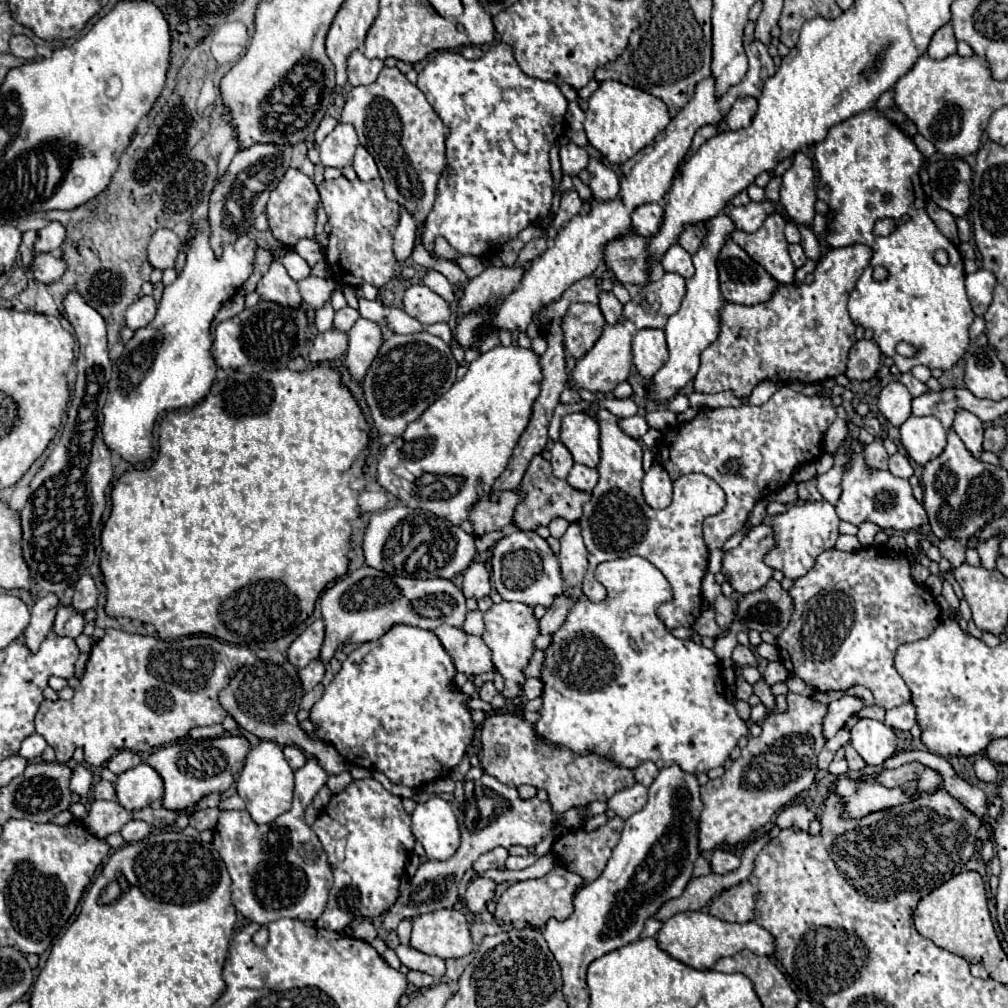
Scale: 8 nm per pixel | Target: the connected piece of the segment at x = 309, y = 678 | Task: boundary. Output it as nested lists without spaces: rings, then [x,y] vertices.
[[[314,659],[312,663],[308,663],[304,669],[298,671],[300,679],[302,679],[302,687],[304,691],[310,691],[314,685],[318,685],[322,681],[326,673],[326,663],[322,659]]]

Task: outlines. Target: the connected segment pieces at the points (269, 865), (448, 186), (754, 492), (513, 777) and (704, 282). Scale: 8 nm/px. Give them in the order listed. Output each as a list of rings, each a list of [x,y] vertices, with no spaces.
[[[308,757],[306,765],[294,771],[294,805],[286,815],[280,815],[272,823],[258,825],[250,819],[248,811],[220,813],[212,843],[232,877],[232,903],[248,921],[258,925],[282,917],[316,921],[322,915],[332,887],[332,871],[320,839],[304,823],[304,811],[326,779],[328,773],[320,767],[316,757]]]
[[[498,43],[474,61],[464,59],[460,53],[438,53],[418,75],[416,87],[448,127],[446,169],[438,181],[436,201],[426,217],[422,235],[426,249],[432,249],[432,241],[442,235],[458,253],[484,255],[492,245],[498,247],[516,237],[538,215],[550,213],[554,183],[548,153],[552,143],[564,135],[564,115],[568,109],[568,101],[558,85],[522,73],[512,47]]]
[[[784,385],[760,407],[704,409],[692,421],[664,433],[658,445],[660,465],[672,481],[680,475],[702,473],[714,479],[726,493],[724,509],[704,519],[704,541],[710,551],[720,549],[744,527],[758,499],[766,499],[782,489],[804,463],[820,459],[824,453],[822,437],[834,419],[836,411],[830,399],[808,397]]]
[[[490,715],[484,721],[484,727],[482,727],[482,759],[480,759],[480,763],[482,763],[484,773],[496,777],[500,783],[504,783],[508,787],[532,785],[536,789],[544,789],[548,793],[550,803],[552,803],[552,815],[558,823],[570,807],[588,805],[592,801],[608,801],[616,791],[622,791],[622,789],[632,787],[636,783],[634,773],[626,767],[616,765],[610,757],[596,755],[594,751],[590,751],[588,755],[576,755],[568,747],[546,743],[536,735],[532,723],[528,723],[522,717],[514,717],[514,715]]]
[[[720,213],[706,223],[706,231],[708,233],[702,243],[702,249],[692,257],[696,273],[692,279],[686,281],[686,295],[682,299],[682,307],[678,309],[678,313],[674,313],[668,319],[668,323],[664,327],[670,357],[668,357],[666,365],[646,383],[646,399],[654,401],[654,403],[664,403],[664,401],[672,399],[674,395],[678,395],[680,389],[686,387],[688,381],[692,381],[696,377],[696,371],[700,367],[700,353],[718,337],[720,309],[722,309],[724,299],[722,299],[720,287],[718,287],[716,257],[726,241],[726,237],[734,231],[734,223],[730,221],[730,217],[726,217],[726,213]]]

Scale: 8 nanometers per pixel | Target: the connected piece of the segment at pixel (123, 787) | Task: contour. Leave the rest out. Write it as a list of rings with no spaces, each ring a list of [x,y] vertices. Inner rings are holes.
[[[140,763],[138,767],[118,775],[114,787],[116,787],[118,803],[128,811],[148,807],[164,793],[160,775],[146,763]]]

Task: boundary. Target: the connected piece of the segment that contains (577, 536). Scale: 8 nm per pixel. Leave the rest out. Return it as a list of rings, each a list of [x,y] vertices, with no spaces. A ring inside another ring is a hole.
[[[570,523],[566,533],[560,537],[560,555],[558,555],[558,561],[560,561],[560,569],[562,569],[562,577],[566,581],[568,587],[576,587],[576,585],[582,585],[582,579],[584,579],[584,573],[588,569],[588,551],[584,547],[584,541],[582,541],[582,531],[580,531],[580,525],[578,523]]]

